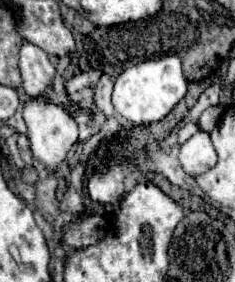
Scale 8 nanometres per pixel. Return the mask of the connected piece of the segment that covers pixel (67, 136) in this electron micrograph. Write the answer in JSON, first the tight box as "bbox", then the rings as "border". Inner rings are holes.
{"bbox":[23,96,79,172],"border":[[[37,96],[31,102],[27,102],[23,108],[23,116],[25,116],[27,128],[29,128],[29,140],[31,140],[33,156],[47,168],[47,172],[55,172],[65,162],[71,146],[79,140],[77,122],[69,116],[67,110],[63,110],[57,104],[51,104],[43,96]]]}

